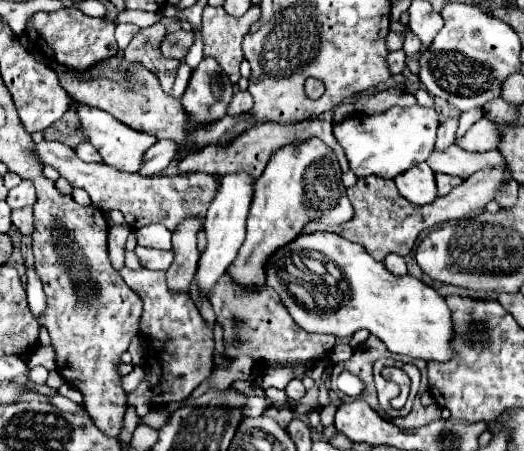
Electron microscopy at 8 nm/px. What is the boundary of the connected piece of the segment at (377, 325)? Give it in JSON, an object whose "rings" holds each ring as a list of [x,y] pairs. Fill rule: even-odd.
{"rings":[[[332,232],[302,234],[292,244],[280,248],[266,266],[268,286],[274,288],[282,302],[286,304],[294,322],[306,332],[334,334],[336,338],[348,338],[356,330],[366,328],[370,334],[378,336],[386,348],[394,354],[404,354],[410,358],[420,358],[424,362],[448,362],[454,354],[452,350],[452,314],[446,300],[430,286],[418,278],[406,274],[402,278],[392,276],[382,262],[372,260],[372,256],[360,246]],[[334,254],[334,276],[326,270],[330,256]]]}

